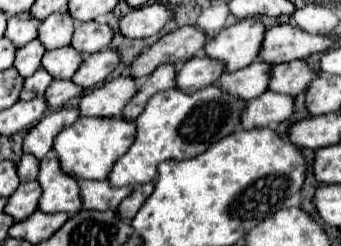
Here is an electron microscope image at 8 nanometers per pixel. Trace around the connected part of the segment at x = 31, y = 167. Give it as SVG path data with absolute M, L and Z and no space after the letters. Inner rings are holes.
M22 155L18 161L18 177L22 183L34 181L38 177L38 159L32 159L32 155Z

